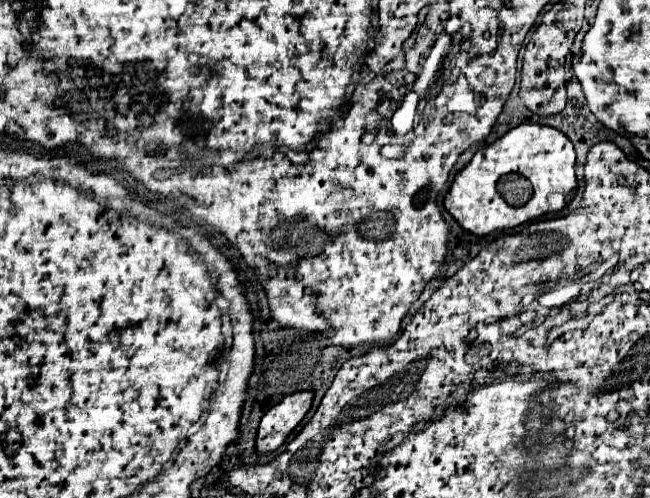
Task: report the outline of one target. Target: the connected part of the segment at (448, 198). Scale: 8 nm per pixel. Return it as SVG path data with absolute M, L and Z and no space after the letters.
M522 123L472 157L454 177L450 191L444 195L444 207L464 231L474 235L518 227L570 203L576 189L574 161L572 141L562 131Z

